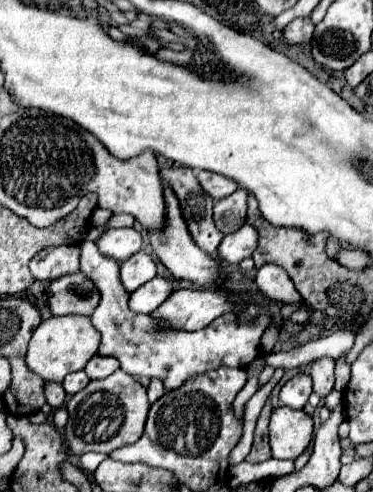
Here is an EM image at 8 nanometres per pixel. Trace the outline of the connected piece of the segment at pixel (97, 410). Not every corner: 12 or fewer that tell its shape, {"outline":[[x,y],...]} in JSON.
{"outline":[[117,369],[69,399],[75,457],[141,437],[147,389]]}

